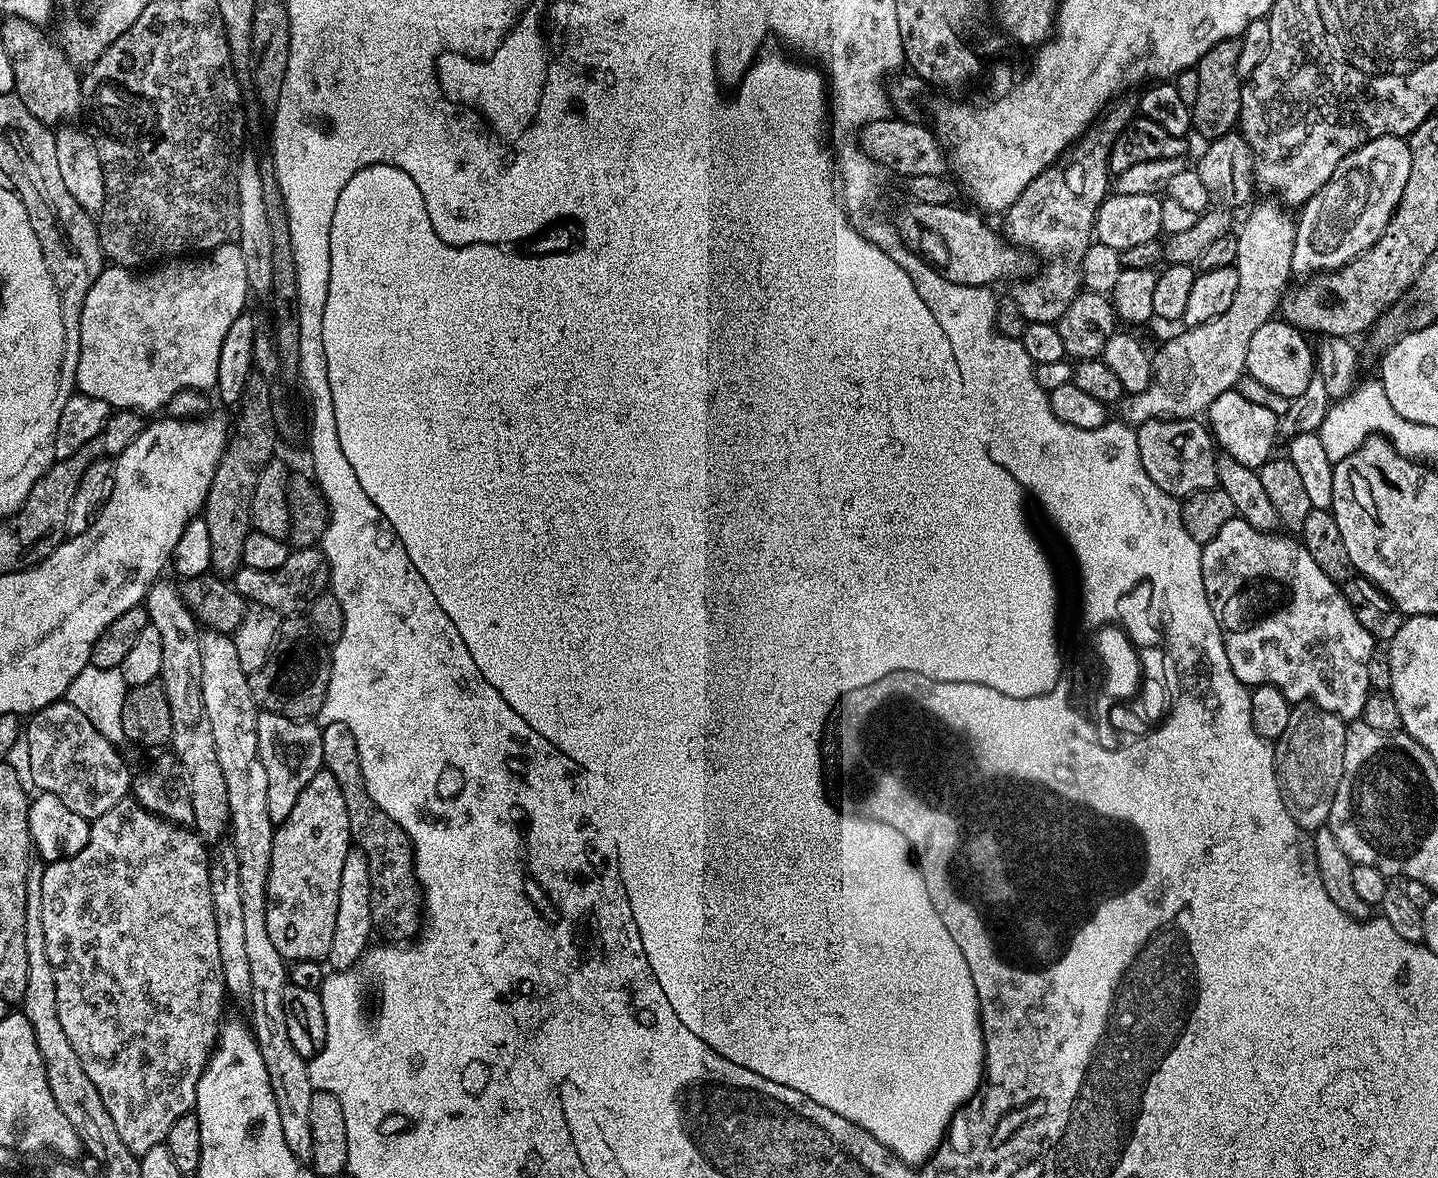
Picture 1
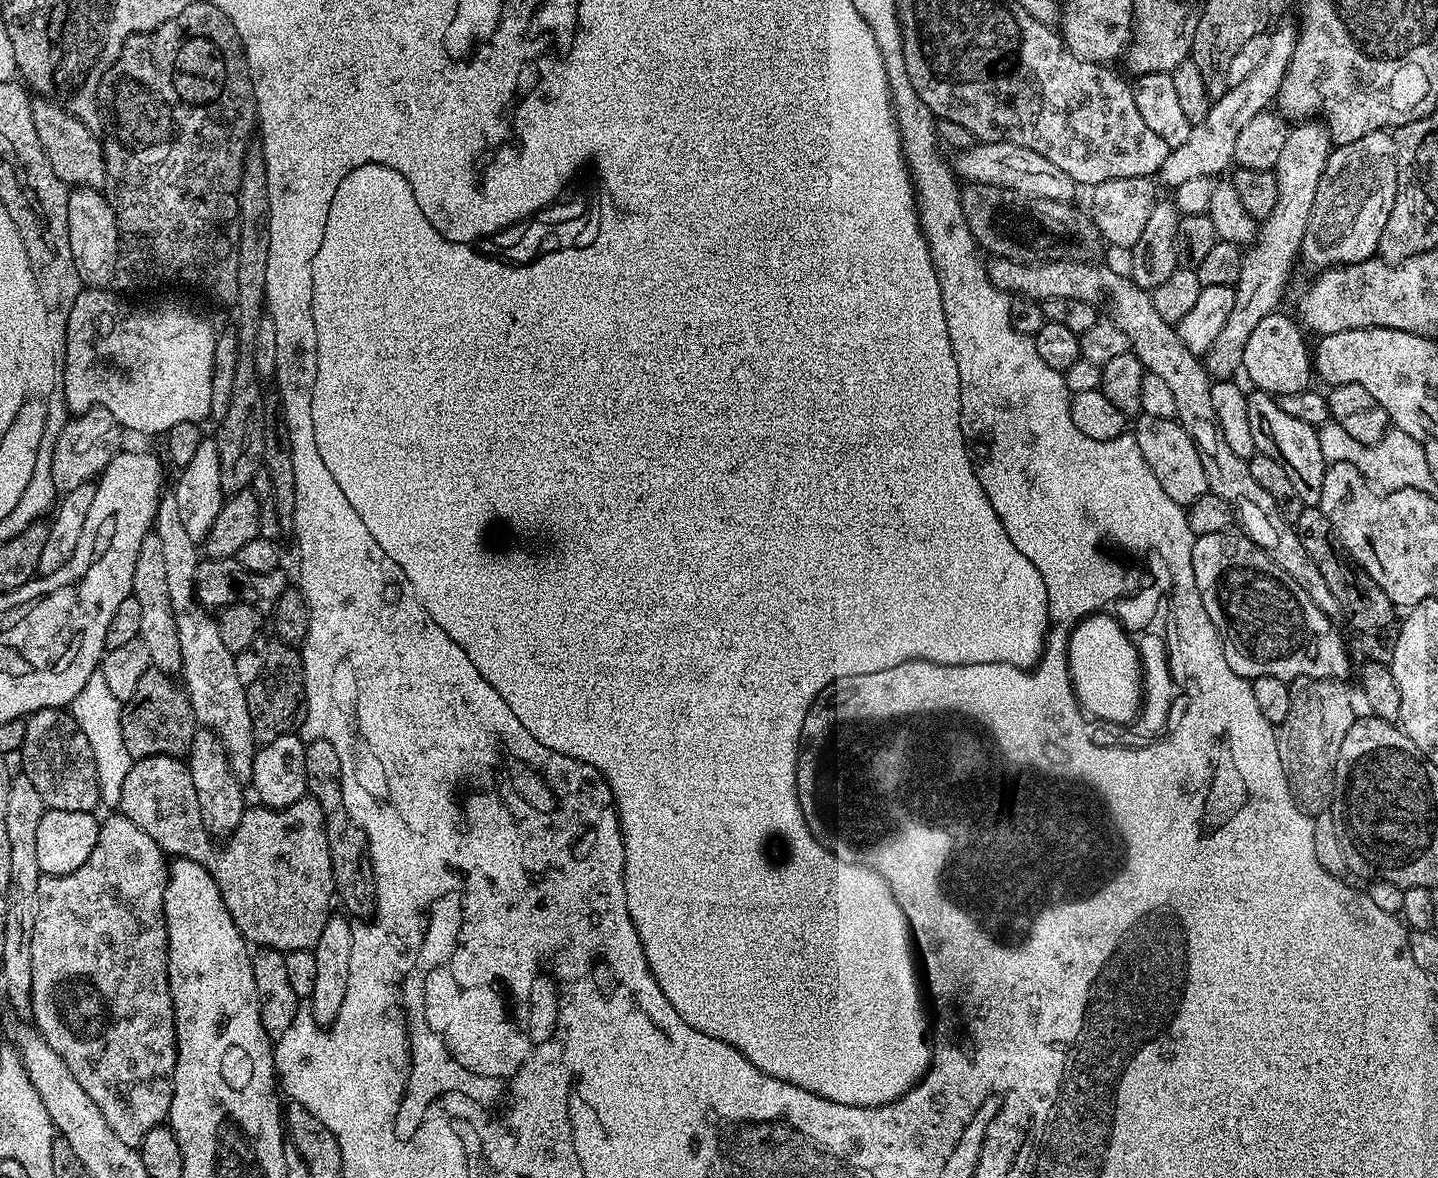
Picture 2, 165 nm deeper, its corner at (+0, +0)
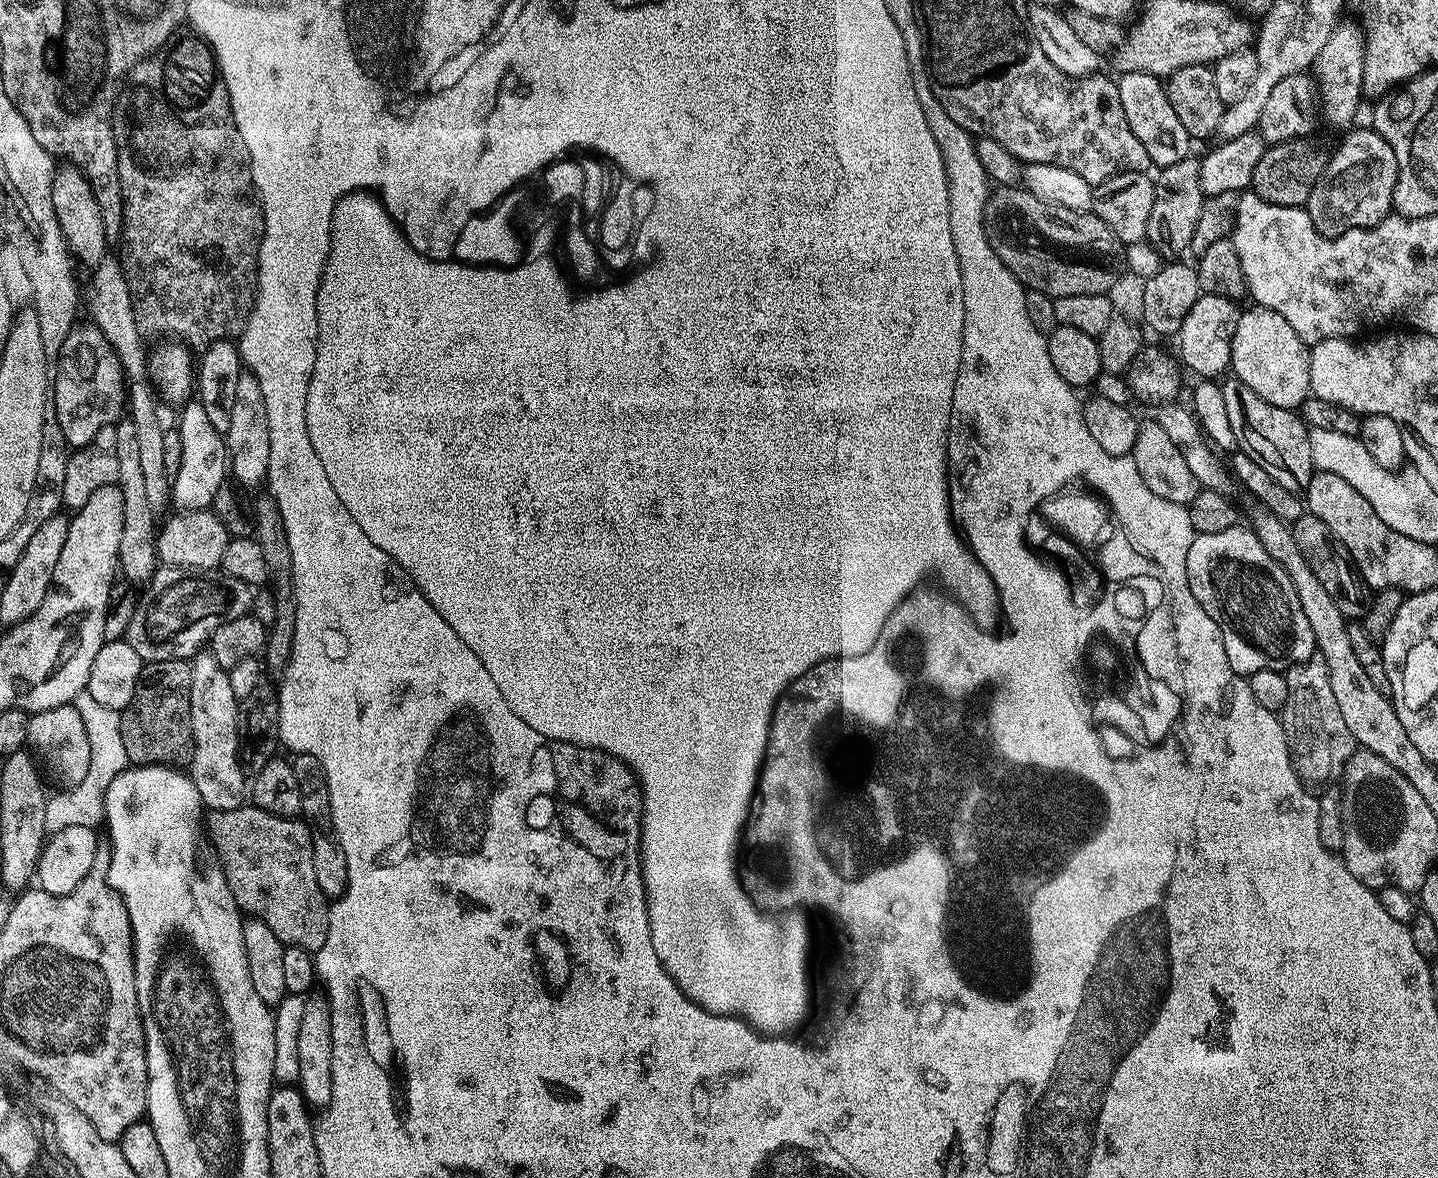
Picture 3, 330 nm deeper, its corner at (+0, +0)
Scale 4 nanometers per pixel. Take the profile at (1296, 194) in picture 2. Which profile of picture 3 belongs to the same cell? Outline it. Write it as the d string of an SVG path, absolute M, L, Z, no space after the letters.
M1337 23L1332 29L1330 38L1322 50L1318 50L1318 58L1312 64L1314 84L1318 89L1318 108L1325 120L1332 128L1353 127L1352 119L1360 108L1364 91L1364 32L1359 23Z

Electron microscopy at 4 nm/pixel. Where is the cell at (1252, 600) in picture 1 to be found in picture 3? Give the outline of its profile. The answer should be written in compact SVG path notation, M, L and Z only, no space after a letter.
M1237 526L1221 530L1218 534L1193 535L1190 554L1186 554L1186 578L1202 610L1218 622L1218 630L1222 630L1222 642L1226 646L1226 658L1230 658L1230 666L1240 676L1247 678L1258 670L1271 668L1287 670L1293 664L1301 664L1303 660L1317 655L1314 630L1310 630L1310 622L1306 622L1306 614L1302 614L1298 594L1294 594L1294 586L1290 578L1286 578L1286 570L1266 554L1251 527Z

